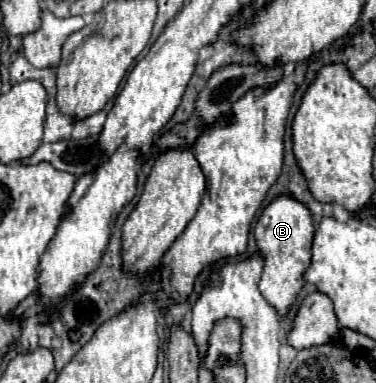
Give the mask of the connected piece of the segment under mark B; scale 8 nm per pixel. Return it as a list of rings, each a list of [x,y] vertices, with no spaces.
[[[280,194],[262,210],[254,228],[254,236],[258,252],[264,256],[264,272],[258,284],[260,292],[278,310],[278,314],[284,316],[304,284],[302,274],[312,262],[312,240],[314,240],[312,212],[292,194]]]

